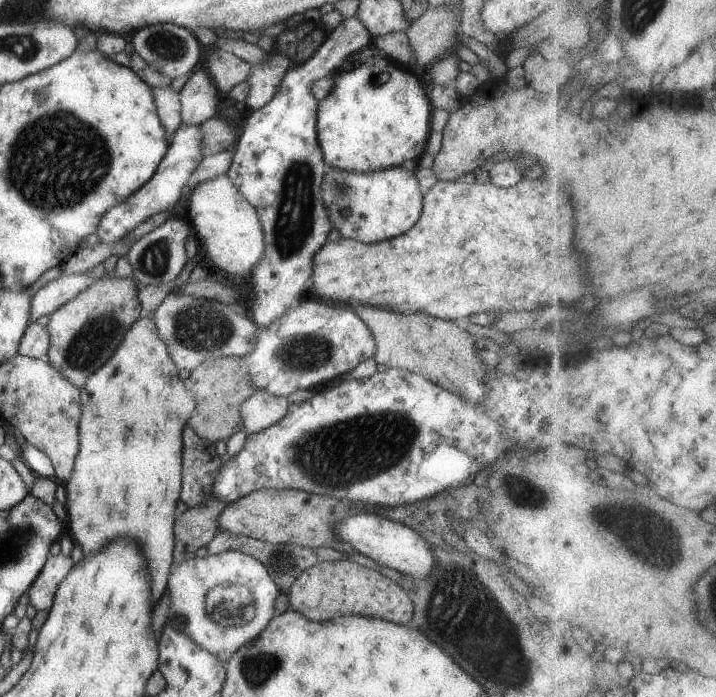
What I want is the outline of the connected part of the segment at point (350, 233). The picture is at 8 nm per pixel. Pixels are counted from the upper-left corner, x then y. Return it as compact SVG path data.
M404 165L365 173L329 168L322 179L321 197L331 225L340 231L341 236L354 238L360 242L370 242L370 244L396 238L396 236L408 232L418 222L423 205L424 190L419 185L415 172L416 168L408 170Z

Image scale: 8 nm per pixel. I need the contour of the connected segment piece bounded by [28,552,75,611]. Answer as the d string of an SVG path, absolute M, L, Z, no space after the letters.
M62 552L57 556L50 554L28 591L30 604L37 611L51 609L58 585L68 576L74 564L70 555Z

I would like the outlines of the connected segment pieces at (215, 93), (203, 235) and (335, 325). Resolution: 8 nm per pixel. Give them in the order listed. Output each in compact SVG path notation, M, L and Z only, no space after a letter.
M196 70L181 88L179 95L181 122L187 125L201 125L209 118L216 117L218 104L224 97L204 70Z
M227 174L198 183L197 188L192 189L186 218L193 227L202 254L206 254L216 268L234 276L236 281L250 276L253 266L264 256L263 228L256 209L232 184Z
M322 298L300 302L296 300L284 316L276 319L270 326L259 327L256 346L243 360L255 390L262 389L279 397L288 397L298 389L314 390L330 380L336 380L356 368L360 362L374 358L376 351L371 330L352 308Z

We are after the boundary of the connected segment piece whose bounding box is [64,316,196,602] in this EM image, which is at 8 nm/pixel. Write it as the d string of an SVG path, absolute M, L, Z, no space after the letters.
M140 317L133 322L129 329L125 332L122 342L117 346L114 354L100 367L94 374L91 374L81 388L80 406L81 417L79 426L79 451L75 460L75 465L68 479L64 484L66 492L66 512L68 517L68 532L75 540L75 544L82 546L82 550L86 554L92 554L96 550L100 550L100 546L104 546L106 542L110 542L112 538L134 538L140 542L140 546L144 546L144 554L148 554L148 566L152 570L152 596L154 602L158 602L158 598L164 594L166 590L166 578L170 574L173 565L173 526L175 523L174 510L181 495L182 473L180 468L180 460L182 460L182 430L188 422L188 418L195 414L196 401L194 394L190 392L185 385L185 381L178 378L179 368L172 360L168 352L166 344L159 337L157 328L152 317Z

